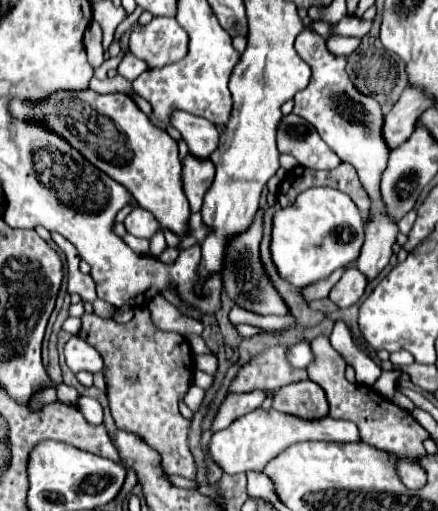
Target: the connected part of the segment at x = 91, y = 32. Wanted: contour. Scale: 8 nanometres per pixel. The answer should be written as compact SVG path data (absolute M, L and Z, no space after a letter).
M93 20L85 30L84 44L88 61L94 69L100 67L105 61L102 38L101 27Z

